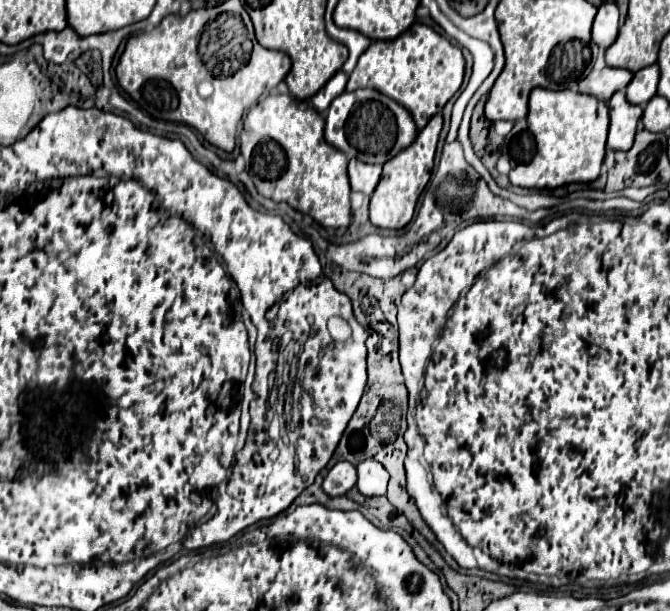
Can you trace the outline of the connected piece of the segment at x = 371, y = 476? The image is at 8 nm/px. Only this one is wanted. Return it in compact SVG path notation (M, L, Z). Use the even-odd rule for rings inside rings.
M365 460L357 466L357 488L363 496L383 496L387 492L389 484L389 474L387 470L375 462L375 460Z

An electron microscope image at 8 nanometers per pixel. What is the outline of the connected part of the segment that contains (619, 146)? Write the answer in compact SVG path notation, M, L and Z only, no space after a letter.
M623 90L619 94L611 96L611 100L609 100L611 124L609 124L609 138L607 138L607 146L611 150L629 150L631 148L633 138L635 138L635 128L637 128L641 114L643 114L641 106L627 102Z

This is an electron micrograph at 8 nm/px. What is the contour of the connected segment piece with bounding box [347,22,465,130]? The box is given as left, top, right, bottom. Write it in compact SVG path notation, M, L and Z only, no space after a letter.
M415 22L405 34L393 40L373 42L369 50L361 54L355 70L351 72L347 90L353 92L357 88L375 88L383 92L385 96L407 108L417 128L421 130L461 88L463 76L465 60L461 50L447 38L437 34L433 28Z

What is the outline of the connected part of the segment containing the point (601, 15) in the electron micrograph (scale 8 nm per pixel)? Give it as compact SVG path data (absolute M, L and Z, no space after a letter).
M603 2L593 22L593 42L603 50L609 48L619 32L619 8L615 2Z

